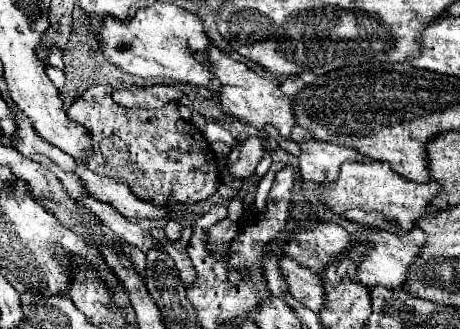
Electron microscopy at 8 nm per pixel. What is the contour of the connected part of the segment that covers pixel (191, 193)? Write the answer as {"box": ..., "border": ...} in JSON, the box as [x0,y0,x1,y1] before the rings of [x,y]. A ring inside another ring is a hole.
{"box":[68,86,220,206],"border":[[[92,86],[76,100],[76,114],[68,114],[76,124],[86,126],[92,138],[90,158],[86,166],[96,172],[124,182],[138,198],[154,206],[196,204],[216,194],[220,176],[216,176],[214,154],[208,148],[202,132],[186,122],[176,102],[168,102],[158,110],[124,108],[112,100],[112,86]],[[108,138],[118,138],[128,148],[128,158],[104,156],[100,144]]]}

